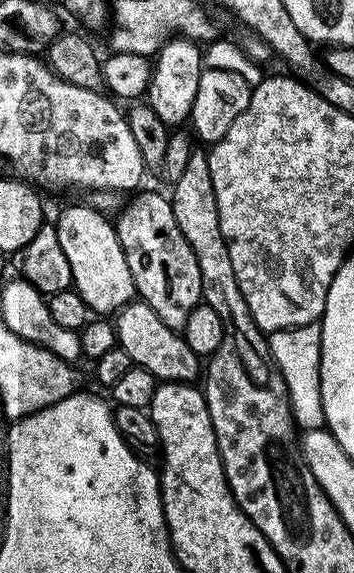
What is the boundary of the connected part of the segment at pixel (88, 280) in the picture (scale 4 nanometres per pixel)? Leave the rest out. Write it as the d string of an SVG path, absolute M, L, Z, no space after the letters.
M83 205L64 208L58 215L56 226L60 249L64 249L64 257L68 257L68 269L72 269L73 290L78 291L91 312L99 316L106 317L121 311L135 298L136 292L115 224L95 207Z

